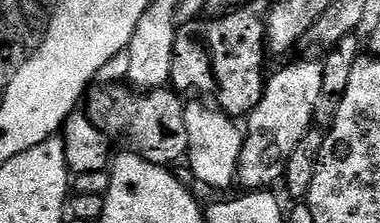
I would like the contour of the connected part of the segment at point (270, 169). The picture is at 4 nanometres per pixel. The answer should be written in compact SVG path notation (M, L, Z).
M297 60L277 73L270 75L265 82L263 98L259 98L259 106L249 113L243 128L239 166L237 167L236 183L245 190L269 190L273 183L280 181L285 174L285 167L296 144L302 142L304 136L314 127L315 105L319 102L319 90L323 90L323 63L318 60Z

